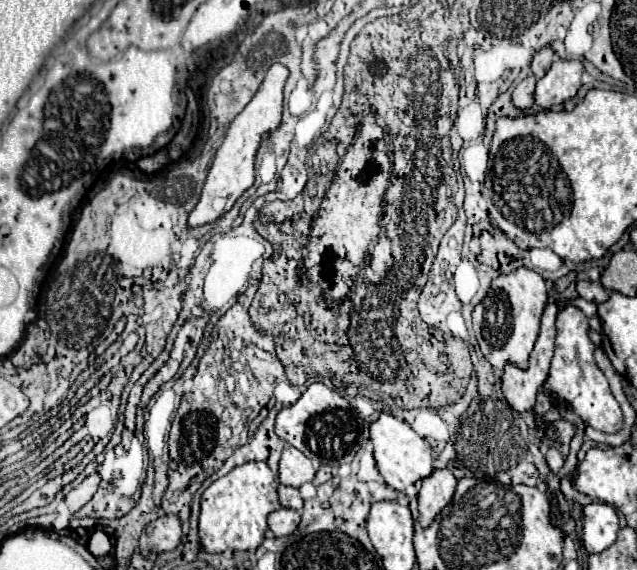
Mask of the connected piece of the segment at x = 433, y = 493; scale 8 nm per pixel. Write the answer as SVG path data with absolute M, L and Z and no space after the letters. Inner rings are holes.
M435 469L427 479L423 479L419 491L419 523L421 527L431 525L439 509L443 509L453 493L455 493L457 479L449 469Z

